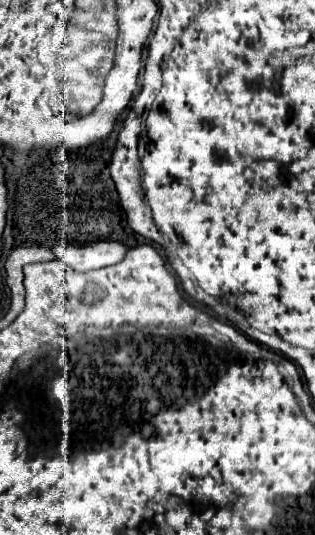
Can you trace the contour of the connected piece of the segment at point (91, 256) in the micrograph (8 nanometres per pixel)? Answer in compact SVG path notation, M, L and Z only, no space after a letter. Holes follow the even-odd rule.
M103 240L97 244L63 244L55 248L55 254L59 260L63 260L67 266L71 266L73 270L79 272L89 272L89 270L97 270L97 268L105 268L111 264L117 264L125 258L127 254L127 246L121 242L113 242L113 240ZM73 250L81 250L83 256L79 256L79 252Z

